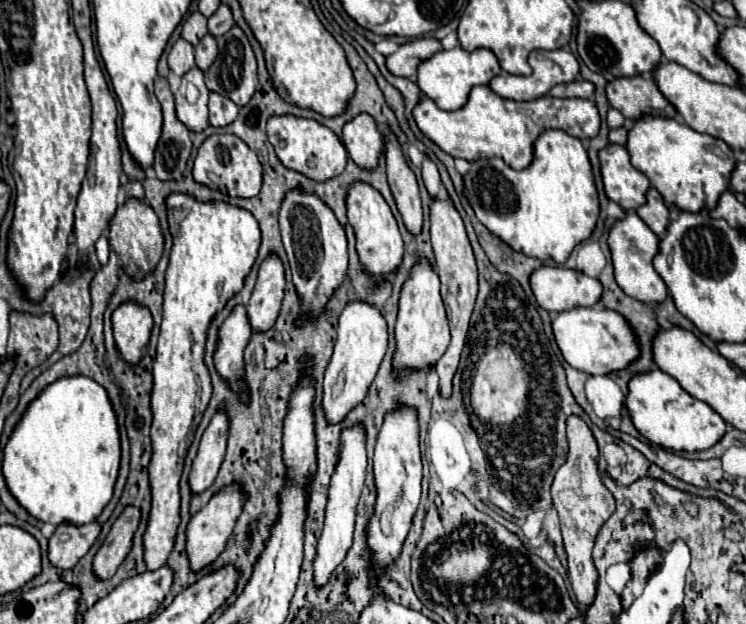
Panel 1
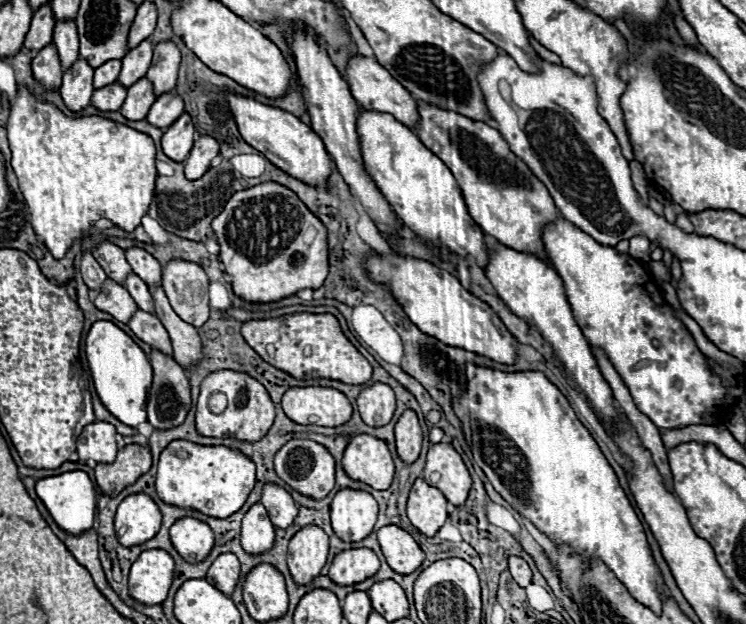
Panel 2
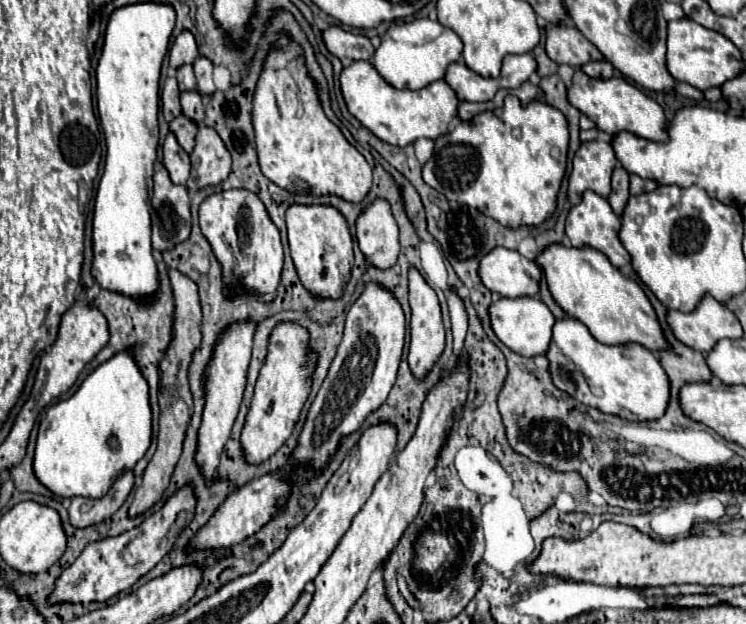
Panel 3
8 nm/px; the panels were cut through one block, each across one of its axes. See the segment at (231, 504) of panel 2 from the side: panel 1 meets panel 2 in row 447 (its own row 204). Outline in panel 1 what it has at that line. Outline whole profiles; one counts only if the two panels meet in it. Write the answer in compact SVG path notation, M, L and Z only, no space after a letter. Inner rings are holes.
M172 194L166 200L168 204L168 224L174 236L174 248L170 254L170 264L166 270L166 292L164 292L164 318L158 338L158 354L154 360L154 388L152 388L152 460L148 466L150 486L152 486L152 512L148 520L148 528L144 532L144 560L148 570L158 570L168 562L168 556L174 548L176 530L180 524L180 474L184 466L184 458L178 448L180 442L186 440L188 430L196 429L212 396L212 380L210 372L204 364L204 346L208 338L208 326L214 316L226 306L226 302L238 294L244 286L246 276L250 274L252 264L256 262L260 248L260 228L256 218L242 208L230 204L206 204L186 194Z

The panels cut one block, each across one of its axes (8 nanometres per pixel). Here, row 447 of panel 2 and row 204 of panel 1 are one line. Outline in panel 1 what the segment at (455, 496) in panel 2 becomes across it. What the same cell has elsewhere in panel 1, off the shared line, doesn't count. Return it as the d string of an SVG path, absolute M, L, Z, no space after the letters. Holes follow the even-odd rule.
M434 200L430 208L430 236L432 236L432 248L436 254L436 272L442 282L442 300L446 306L448 322L450 322L450 332L452 340L446 350L446 354L438 360L436 364L436 374L440 378L440 394L448 398L452 394L452 378L456 374L458 362L462 348L466 344L466 334L468 334L468 322L474 310L476 294L478 294L478 272L476 272L476 260L464 230L464 222L456 208L452 206L450 200Z

